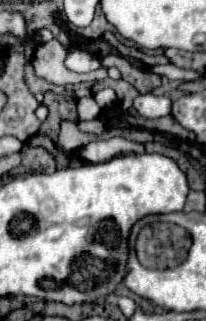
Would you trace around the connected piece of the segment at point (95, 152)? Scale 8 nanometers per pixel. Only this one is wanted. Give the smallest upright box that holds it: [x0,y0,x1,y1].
[81,137,145,163]

